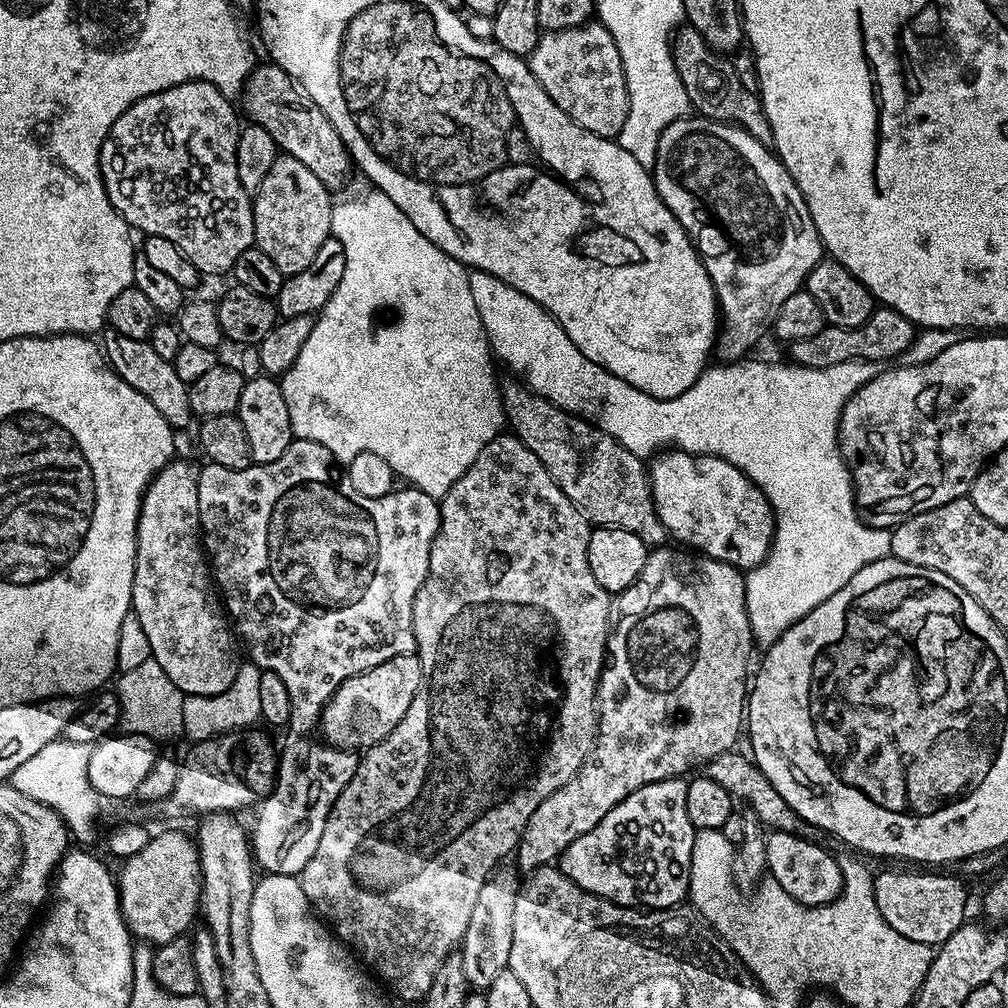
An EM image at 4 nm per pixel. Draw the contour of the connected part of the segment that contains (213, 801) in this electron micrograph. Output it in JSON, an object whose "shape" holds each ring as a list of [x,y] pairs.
{"shape":[[[256,730],[231,731],[227,734],[215,736],[210,740],[201,740],[193,743],[189,752],[182,756],[182,763],[178,770],[178,783],[169,794],[167,800],[163,801],[162,809],[168,816],[184,816],[187,812],[196,811],[196,814],[207,814],[210,812],[239,813],[239,808],[251,809],[259,805],[264,797],[272,793],[272,787],[276,784],[276,765],[278,763],[278,752],[272,744],[260,732]]]}

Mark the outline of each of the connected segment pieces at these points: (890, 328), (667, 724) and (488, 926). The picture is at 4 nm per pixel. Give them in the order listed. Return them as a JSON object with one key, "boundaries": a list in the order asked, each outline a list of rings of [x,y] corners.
{"boundaries":[[[[883,306],[873,307],[870,318],[860,328],[843,328],[828,324],[818,334],[810,338],[793,340],[787,345],[791,363],[800,364],[804,368],[825,368],[834,366],[838,362],[847,360],[871,360],[892,362],[895,358],[903,357],[904,351],[912,345],[912,339],[916,337],[918,329],[911,320],[907,320],[898,310]]],[[[653,547],[642,566],[642,574],[638,574],[638,578],[626,590],[615,593],[612,602],[614,623],[608,633],[608,651],[604,668],[600,671],[600,685],[596,688],[598,705],[596,745],[592,747],[591,754],[578,770],[578,774],[574,778],[570,778],[570,782],[566,786],[554,790],[554,794],[550,794],[550,798],[546,798],[546,802],[542,802],[542,806],[538,806],[538,810],[534,810],[534,814],[530,814],[530,822],[526,822],[520,844],[514,853],[514,860],[517,860],[515,863],[521,869],[524,867],[528,868],[527,870],[535,870],[559,861],[566,846],[570,846],[570,842],[574,842],[574,838],[582,838],[582,834],[594,830],[594,826],[598,826],[598,822],[602,822],[602,818],[606,818],[606,814],[610,814],[610,810],[614,810],[614,806],[618,806],[618,802],[622,802],[622,798],[634,794],[634,790],[646,786],[650,782],[683,777],[685,775],[683,772],[687,768],[696,768],[699,764],[700,767],[707,765],[708,761],[713,760],[718,754],[731,752],[737,747],[736,739],[742,736],[742,729],[746,724],[748,659],[752,656],[752,648],[754,649],[750,618],[746,614],[745,573],[732,564],[715,560],[709,556],[693,554],[683,547],[668,547]]],[[[508,867],[497,868],[486,882],[486,886],[482,886],[474,911],[470,914],[470,923],[466,926],[464,942],[458,949],[462,958],[462,971],[466,974],[466,982],[476,990],[487,990],[490,982],[494,982],[494,978],[498,978],[498,974],[508,971],[510,946],[514,946],[514,902],[522,887],[521,877],[516,877],[517,869]]]]}

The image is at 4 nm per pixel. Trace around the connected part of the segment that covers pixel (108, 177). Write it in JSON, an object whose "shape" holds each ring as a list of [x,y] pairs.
{"shape":[[[184,80],[180,84],[172,84],[168,88],[163,88],[161,92],[151,92],[149,96],[144,96],[140,100],[135,100],[133,104],[120,115],[110,126],[108,137],[102,142],[100,151],[100,173],[104,183],[104,193],[110,198],[114,210],[126,221],[128,227],[144,236],[157,236],[166,238],[194,262],[194,266],[205,277],[220,276],[231,273],[234,262],[238,262],[238,254],[242,250],[253,247],[254,244],[254,218],[252,217],[252,202],[250,193],[238,182],[238,166],[236,165],[236,147],[240,137],[241,121],[236,121],[236,112],[232,109],[233,101],[224,93],[219,92],[213,84],[205,80]]]}

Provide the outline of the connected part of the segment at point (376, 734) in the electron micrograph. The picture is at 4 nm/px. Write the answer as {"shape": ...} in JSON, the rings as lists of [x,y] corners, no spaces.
{"shape":[[[415,654],[395,656],[382,662],[382,666],[374,666],[354,678],[346,678],[346,682],[342,682],[342,686],[338,686],[335,694],[328,699],[328,704],[320,716],[318,732],[323,743],[330,744],[334,748],[367,750],[378,742],[382,742],[392,733],[394,726],[398,726],[398,722],[402,722],[406,710],[410,710],[410,702],[414,702],[414,694],[418,694],[421,680],[420,660]]]}

